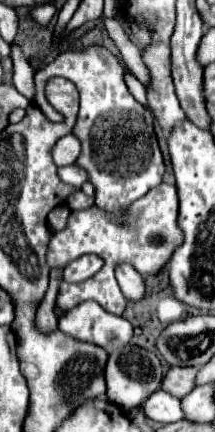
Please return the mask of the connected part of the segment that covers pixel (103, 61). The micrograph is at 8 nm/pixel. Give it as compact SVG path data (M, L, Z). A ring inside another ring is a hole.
M100 45L84 47L82 51L62 53L50 65L36 71L34 75L34 103L50 119L62 121L62 115L54 111L44 97L44 85L50 77L60 75L70 79L80 93L80 111L72 127L72 135L80 139L82 151L76 165L88 173L88 181L96 191L96 205L110 213L126 207L138 197L146 195L152 187L162 183L164 159L154 133L154 115L148 107L140 105L128 91L124 83L124 71L120 61ZM112 171L138 171L130 175L120 175Z

